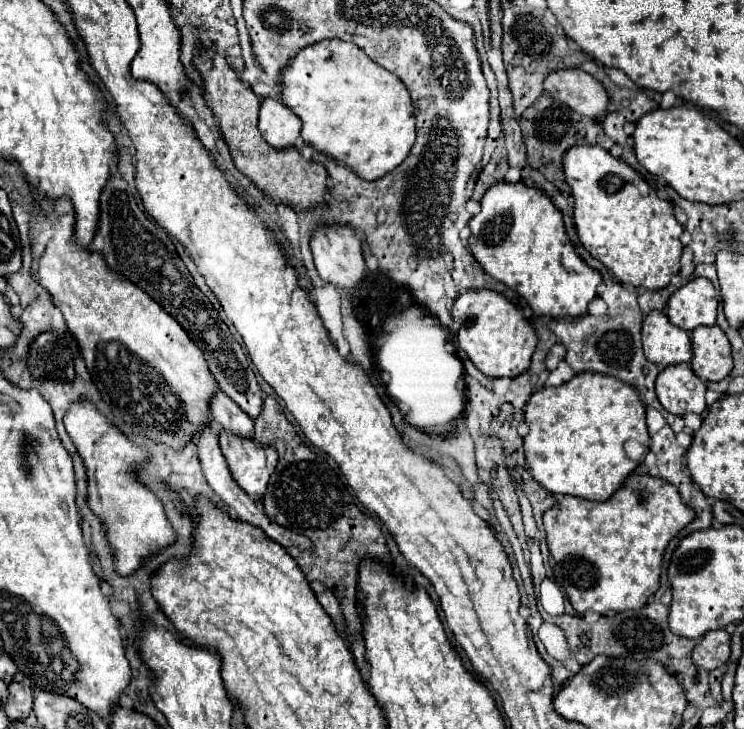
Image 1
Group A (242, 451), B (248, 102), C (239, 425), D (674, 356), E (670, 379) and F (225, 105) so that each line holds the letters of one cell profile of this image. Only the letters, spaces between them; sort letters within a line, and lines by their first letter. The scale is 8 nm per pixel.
A
B F
C
D
E

